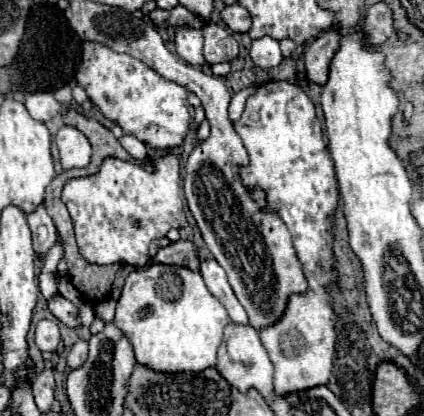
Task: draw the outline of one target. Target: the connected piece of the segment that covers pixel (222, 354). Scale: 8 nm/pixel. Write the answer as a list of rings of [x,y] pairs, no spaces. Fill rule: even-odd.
[[[228,323],[228,327],[224,329],[224,343],[218,351],[218,363],[216,369],[220,371],[220,375],[224,375],[224,379],[236,387],[238,391],[248,391],[248,389],[256,389],[260,391],[260,395],[264,399],[270,399],[274,393],[274,385],[272,385],[272,361],[260,341],[258,331],[252,325],[238,325],[238,323]]]

